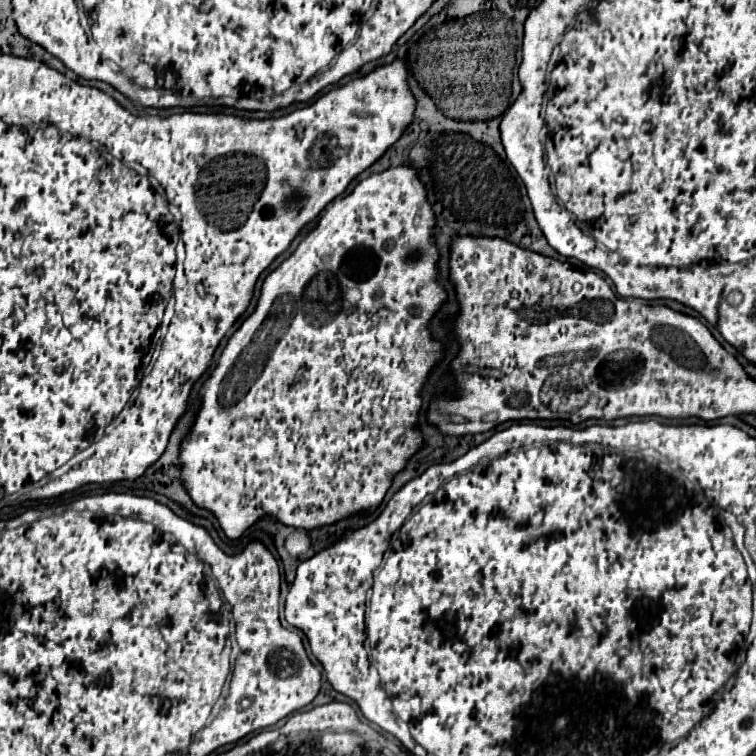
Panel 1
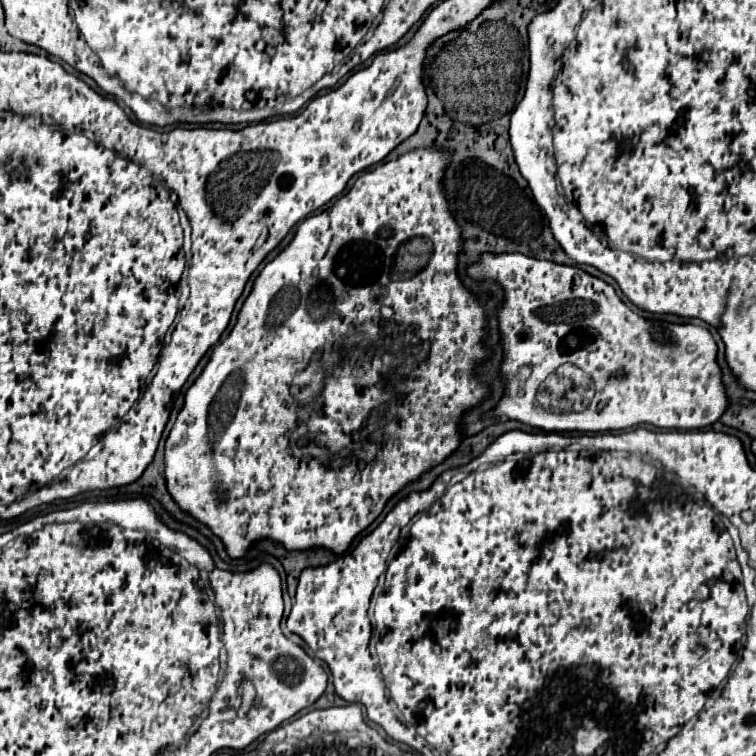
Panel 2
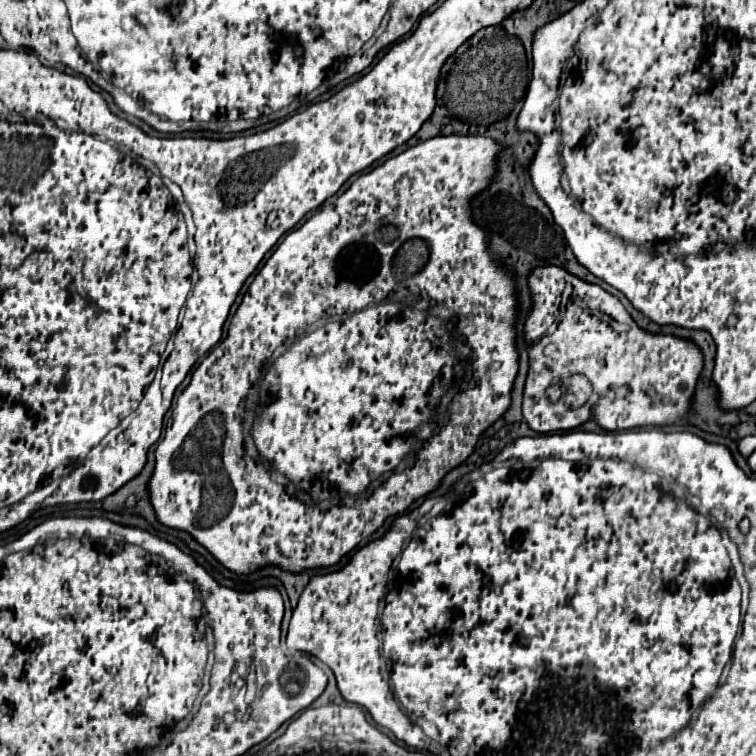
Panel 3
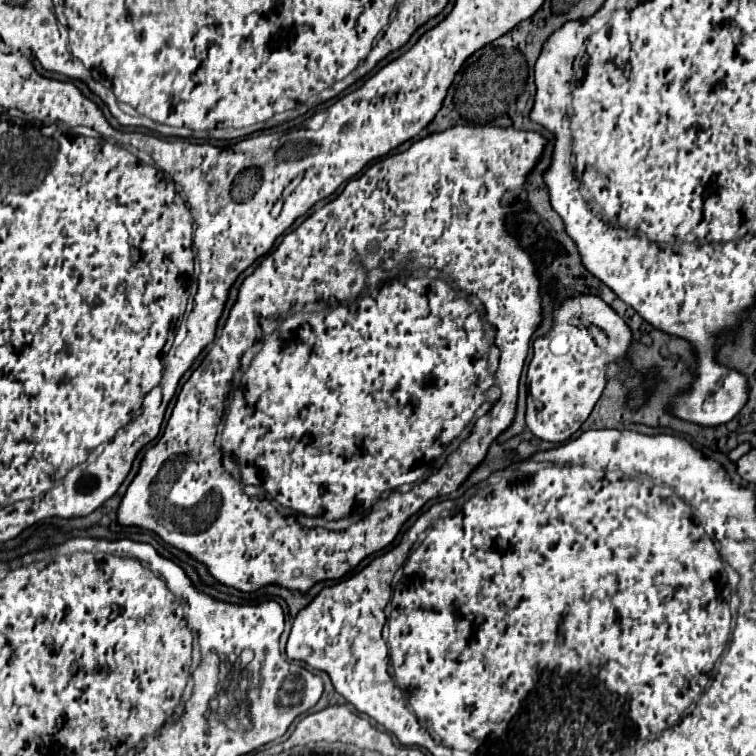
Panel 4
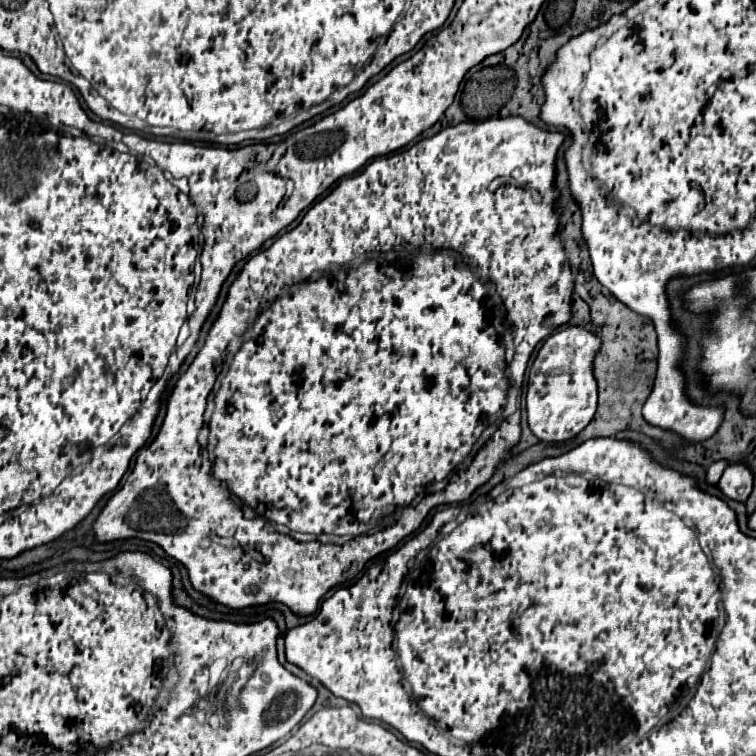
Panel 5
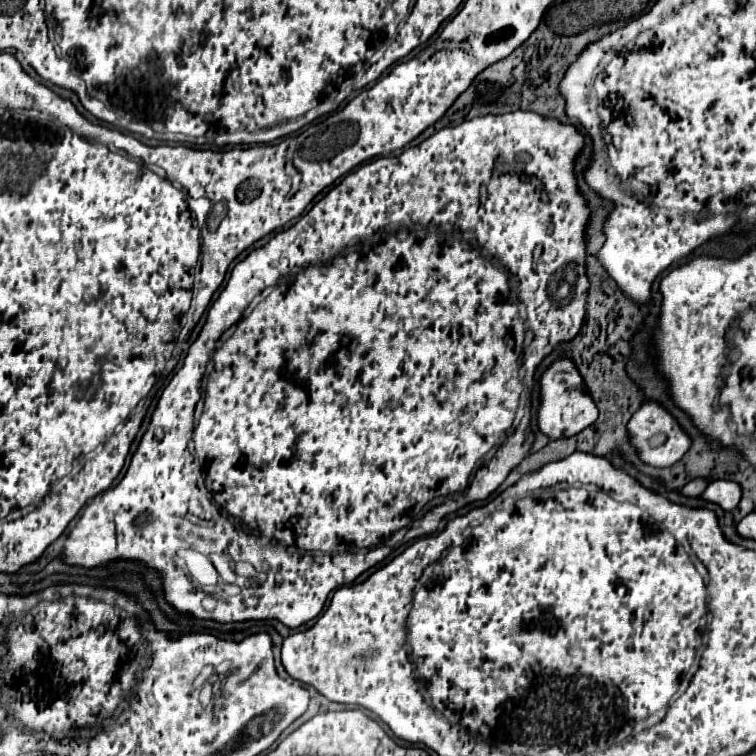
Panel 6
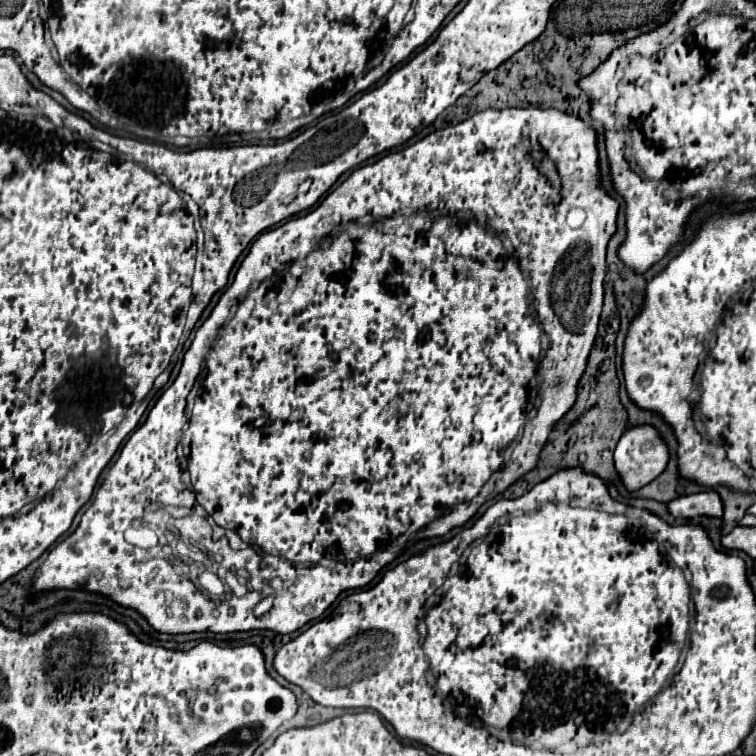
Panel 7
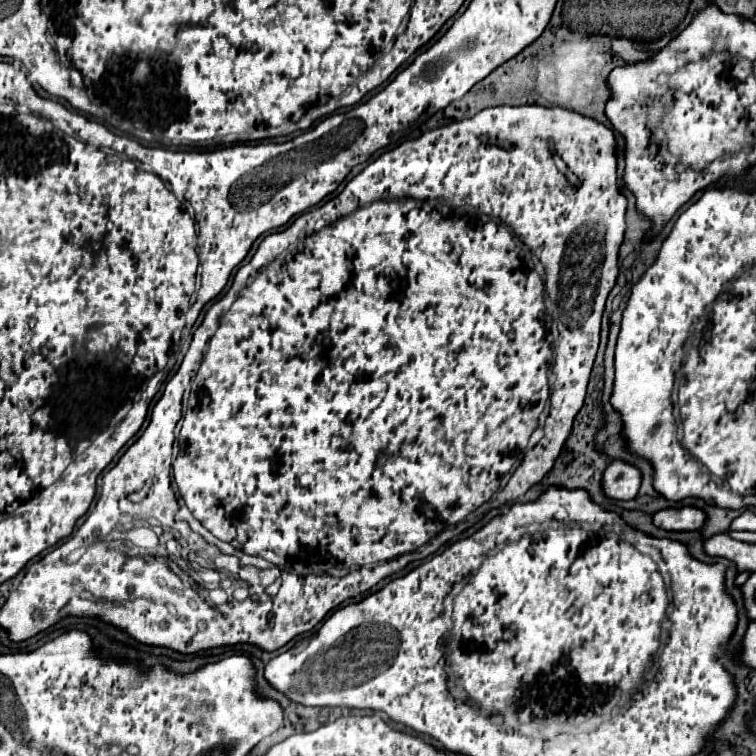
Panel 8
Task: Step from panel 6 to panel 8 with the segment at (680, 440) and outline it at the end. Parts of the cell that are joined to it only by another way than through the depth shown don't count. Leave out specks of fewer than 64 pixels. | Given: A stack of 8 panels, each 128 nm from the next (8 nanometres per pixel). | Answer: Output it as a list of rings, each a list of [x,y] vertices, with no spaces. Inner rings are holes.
[[[614,460],[608,464],[600,484],[604,488],[604,496],[614,500],[632,500],[640,488],[640,470]]]

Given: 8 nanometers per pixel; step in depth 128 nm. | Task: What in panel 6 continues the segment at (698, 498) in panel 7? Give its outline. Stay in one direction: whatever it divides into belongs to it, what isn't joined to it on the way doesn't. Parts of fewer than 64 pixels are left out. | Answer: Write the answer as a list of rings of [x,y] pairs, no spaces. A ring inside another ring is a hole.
[[[716,480],[716,482],[710,482],[706,486],[706,490],[700,494],[702,500],[706,502],[714,502],[718,504],[722,510],[730,512],[738,506],[740,502],[740,486],[730,482],[730,480]]]

